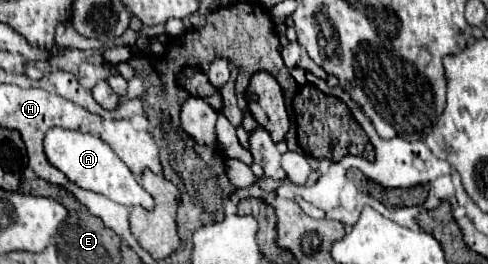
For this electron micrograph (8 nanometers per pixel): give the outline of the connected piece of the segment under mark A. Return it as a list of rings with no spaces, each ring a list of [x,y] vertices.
[[[53,127],[45,135],[45,155],[51,165],[55,165],[59,171],[67,175],[69,181],[75,185],[101,193],[115,203],[121,205],[141,205],[145,209],[153,209],[153,197],[137,183],[135,175],[129,171],[129,167],[115,155],[115,151],[99,137],[91,133],[81,133],[73,129],[63,129],[63,127]]]

